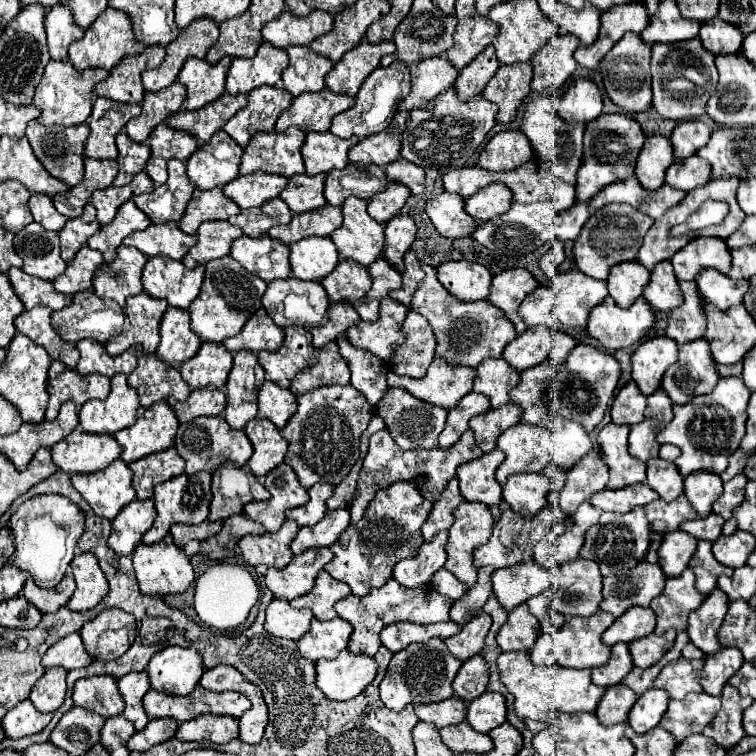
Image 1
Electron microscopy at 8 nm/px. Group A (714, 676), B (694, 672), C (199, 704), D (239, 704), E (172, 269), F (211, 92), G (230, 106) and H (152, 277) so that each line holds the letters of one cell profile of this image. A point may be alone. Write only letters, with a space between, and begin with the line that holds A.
A
B
C D
E H
F
G

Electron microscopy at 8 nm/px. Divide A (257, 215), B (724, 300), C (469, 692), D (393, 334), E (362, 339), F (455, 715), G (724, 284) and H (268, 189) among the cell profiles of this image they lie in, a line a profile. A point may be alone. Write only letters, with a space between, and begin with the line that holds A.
A
B G
C
D E
F
H

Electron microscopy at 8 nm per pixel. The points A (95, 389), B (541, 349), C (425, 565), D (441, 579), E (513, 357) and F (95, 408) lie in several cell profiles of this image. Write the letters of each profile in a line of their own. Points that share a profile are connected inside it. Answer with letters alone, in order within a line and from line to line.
A
B E
C
D
F

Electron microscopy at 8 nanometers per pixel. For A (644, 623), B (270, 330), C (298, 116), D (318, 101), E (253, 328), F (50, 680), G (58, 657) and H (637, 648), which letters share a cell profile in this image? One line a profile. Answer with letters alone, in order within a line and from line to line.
A
B E
C D
F
G
H

